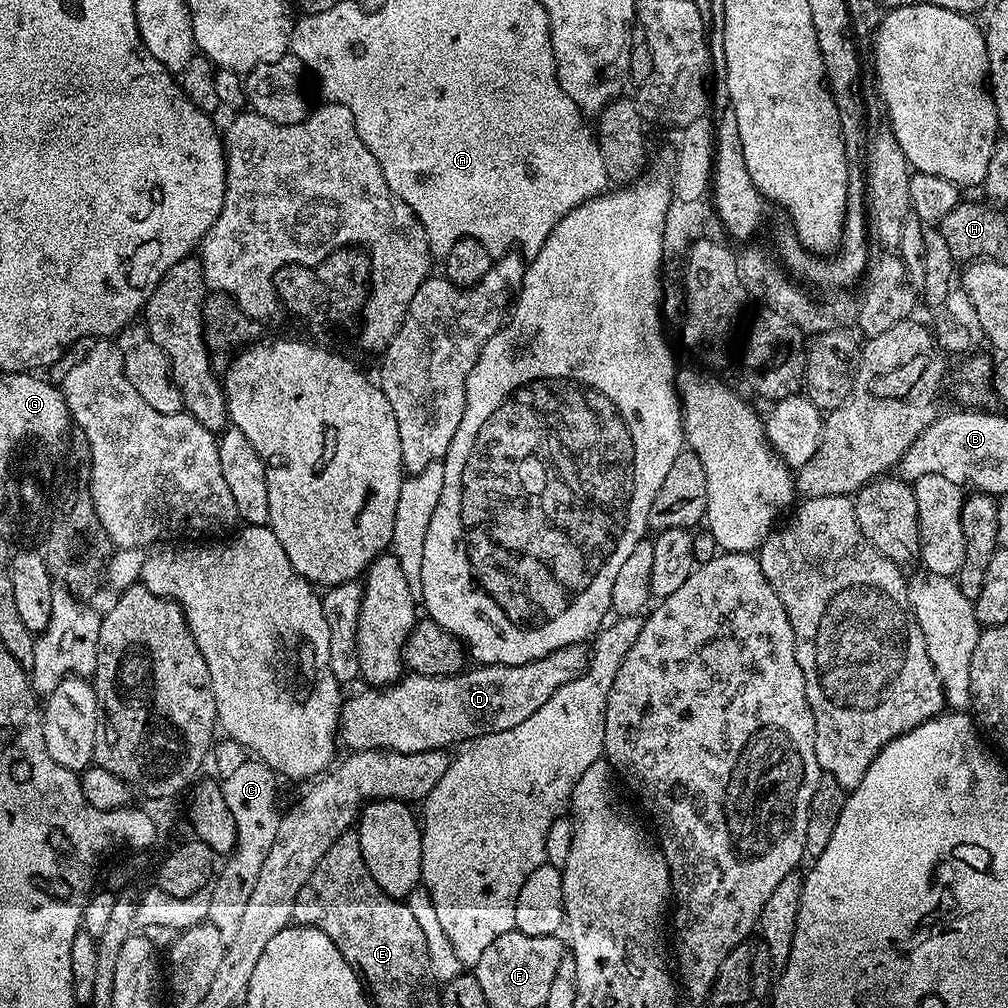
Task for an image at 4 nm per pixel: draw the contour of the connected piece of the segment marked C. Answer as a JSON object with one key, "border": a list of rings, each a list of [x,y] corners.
{"border":[[[255,758],[245,760],[240,764],[233,773],[221,779],[220,789],[226,801],[226,806],[230,809],[230,814],[234,817],[236,828],[236,847],[227,857],[228,862],[225,864],[221,874],[213,881],[212,899],[210,901],[210,910],[207,919],[209,923],[219,931],[219,934],[225,942],[234,938],[238,931],[239,922],[246,910],[247,903],[250,902],[251,891],[258,880],[258,873],[262,868],[262,862],[265,861],[266,854],[269,853],[270,847],[274,844],[274,838],[277,837],[278,826],[280,825],[281,813],[276,808],[276,780],[277,773],[267,764],[260,762]]]}

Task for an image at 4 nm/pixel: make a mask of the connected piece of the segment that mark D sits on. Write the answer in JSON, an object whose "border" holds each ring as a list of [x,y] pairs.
{"border":[[[581,642],[562,646],[550,654],[525,664],[481,664],[461,670],[455,676],[418,676],[405,675],[391,686],[368,686],[357,696],[343,701],[340,709],[340,727],[338,740],[345,749],[387,748],[393,752],[429,752],[434,748],[451,749],[451,744],[472,740],[488,732],[501,732],[526,722],[554,690],[566,686],[574,678],[583,674],[588,666],[590,648]]]}

